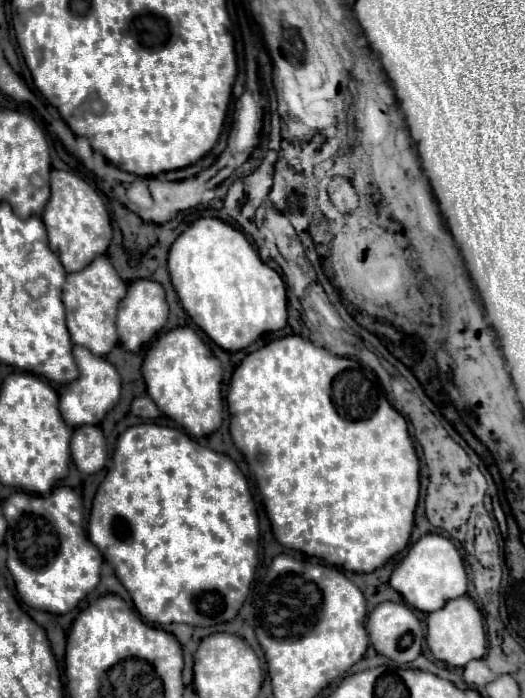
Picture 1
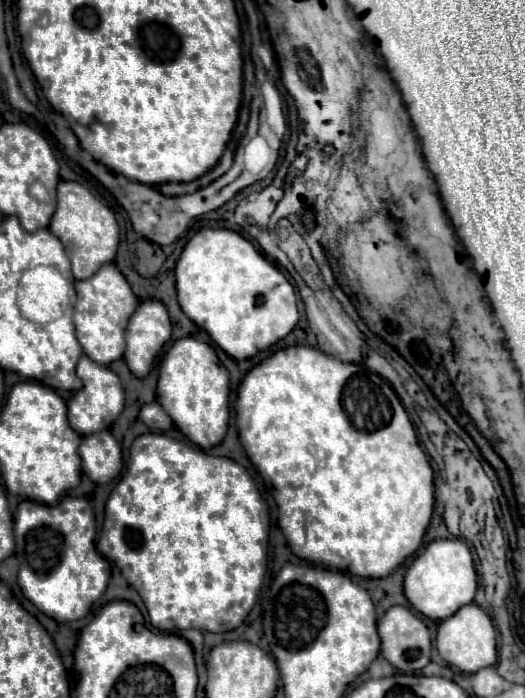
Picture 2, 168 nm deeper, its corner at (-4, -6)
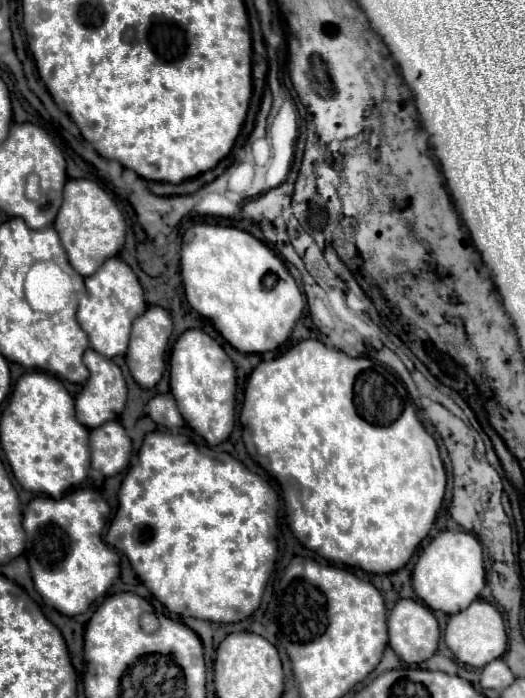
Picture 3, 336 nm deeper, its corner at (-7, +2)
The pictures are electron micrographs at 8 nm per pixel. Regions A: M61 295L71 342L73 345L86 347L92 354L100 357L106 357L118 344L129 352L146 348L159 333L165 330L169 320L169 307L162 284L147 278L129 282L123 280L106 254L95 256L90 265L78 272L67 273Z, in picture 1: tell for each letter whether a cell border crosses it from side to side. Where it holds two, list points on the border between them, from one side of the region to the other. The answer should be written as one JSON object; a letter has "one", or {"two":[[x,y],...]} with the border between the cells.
{"A":{"two":[[128,282],[126,292],[118,302],[114,322],[118,343]]}}

